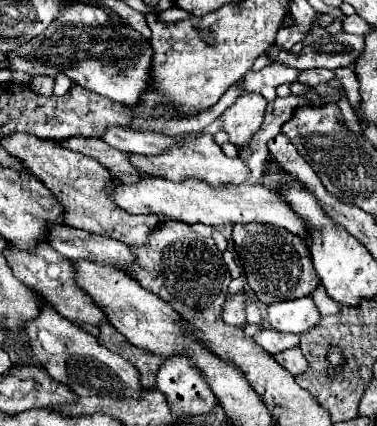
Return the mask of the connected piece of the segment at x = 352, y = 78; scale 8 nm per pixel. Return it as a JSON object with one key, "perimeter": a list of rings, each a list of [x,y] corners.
{"perimeter":[[[346,67],[346,69],[336,69],[336,79],[344,85],[346,89],[346,97],[348,97],[348,103],[352,105],[352,109],[358,109],[360,107],[360,91],[358,91],[358,77],[354,75],[353,69]]]}

